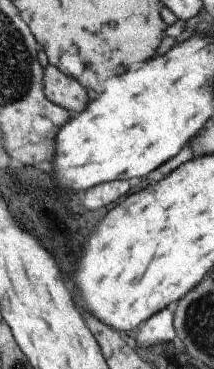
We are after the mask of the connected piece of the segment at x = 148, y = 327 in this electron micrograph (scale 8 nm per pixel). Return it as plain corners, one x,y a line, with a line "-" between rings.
164,308
160,313
155,313
150,319
143,322
136,333
134,348
148,349
166,341
172,341
176,331
174,329
174,309

